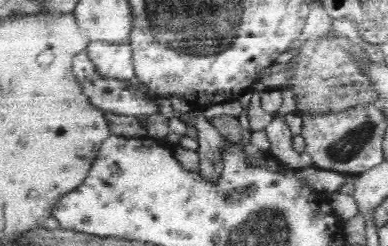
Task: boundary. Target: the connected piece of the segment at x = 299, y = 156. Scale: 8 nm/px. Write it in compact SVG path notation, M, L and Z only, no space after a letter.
M276 115L265 131L272 145L267 155L272 156L278 164L296 172L315 167L311 157L294 149L294 137L285 122L284 115Z

